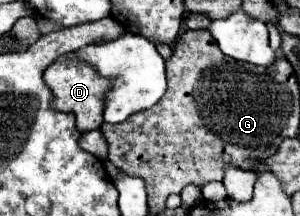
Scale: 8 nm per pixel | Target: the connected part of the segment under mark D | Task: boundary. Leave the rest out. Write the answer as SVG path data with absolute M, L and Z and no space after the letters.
M60 61L60 63L52 63L46 73L43 75L46 85L50 87L54 99L52 99L52 107L56 111L64 111L64 113L76 113L76 127L80 133L92 131L92 129L100 129L100 125L104 123L102 113L104 113L104 93L108 89L108 79L96 75L96 71L92 71L88 65L84 63L68 63L68 61Z

